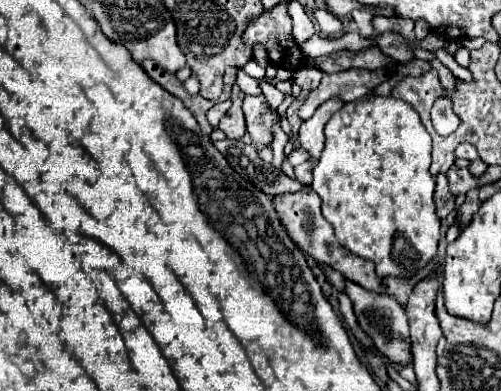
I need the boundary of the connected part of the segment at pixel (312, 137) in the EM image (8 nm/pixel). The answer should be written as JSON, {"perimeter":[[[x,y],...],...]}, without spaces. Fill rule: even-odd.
{"perimeter":[[[330,99],[326,101],[324,105],[320,105],[316,109],[316,113],[306,119],[300,127],[300,133],[298,133],[298,141],[300,141],[300,147],[306,149],[310,153],[310,159],[318,159],[322,149],[324,149],[324,125],[328,123],[328,119],[342,107],[344,103],[340,99]]]}

